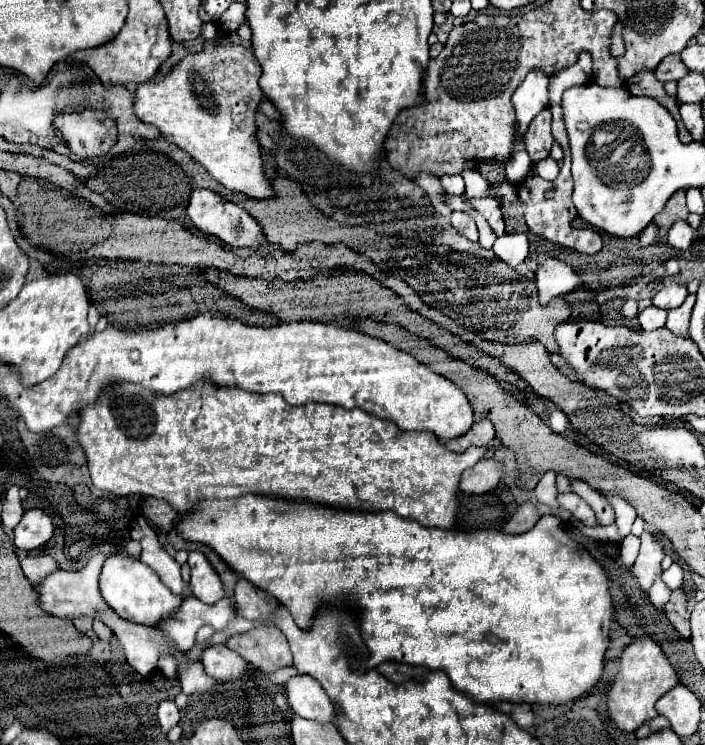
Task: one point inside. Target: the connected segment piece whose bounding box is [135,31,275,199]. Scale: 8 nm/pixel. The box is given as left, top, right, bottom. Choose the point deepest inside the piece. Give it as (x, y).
(207, 104)

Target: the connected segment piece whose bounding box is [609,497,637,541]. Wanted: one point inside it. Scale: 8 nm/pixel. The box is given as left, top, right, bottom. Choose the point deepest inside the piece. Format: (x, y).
(625, 513)

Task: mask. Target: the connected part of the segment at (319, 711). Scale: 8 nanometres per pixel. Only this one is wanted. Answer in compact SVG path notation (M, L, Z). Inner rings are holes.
M309 675L293 677L287 685L287 699L299 717L317 723L335 723L337 711L323 687Z

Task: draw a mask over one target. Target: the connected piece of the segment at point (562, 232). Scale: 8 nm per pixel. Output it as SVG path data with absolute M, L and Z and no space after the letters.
M563 169L563 173L551 181L551 183L545 183L545 187L559 187L555 189L555 197L549 199L549 197L543 197L541 203L539 201L527 201L527 207L525 207L525 221L529 225L529 229L533 233L537 233L539 237L551 241L551 243L557 243L561 247L567 247L567 249L575 249L579 253L587 253L587 255L593 255L601 249L601 235L597 229L573 229L571 227L571 221L575 219L575 209L573 209L573 203L571 203L571 191L573 191L573 181L571 181L571 175L567 169Z

